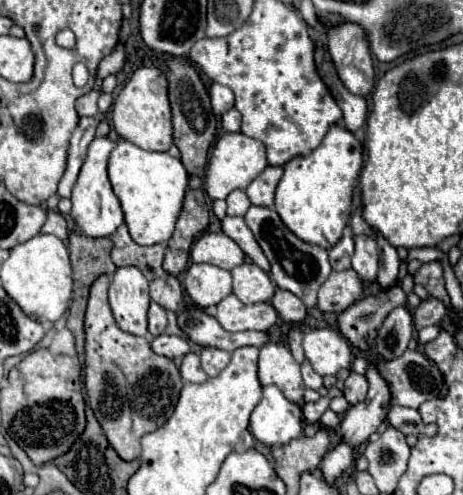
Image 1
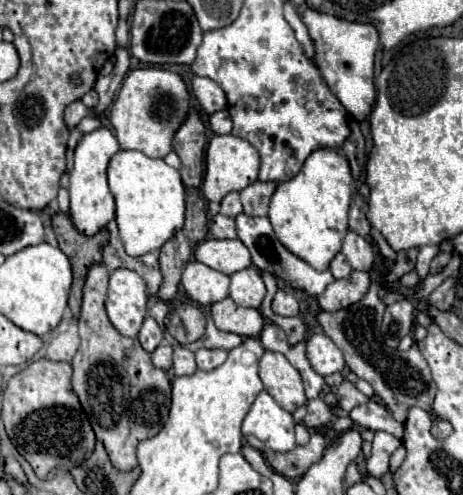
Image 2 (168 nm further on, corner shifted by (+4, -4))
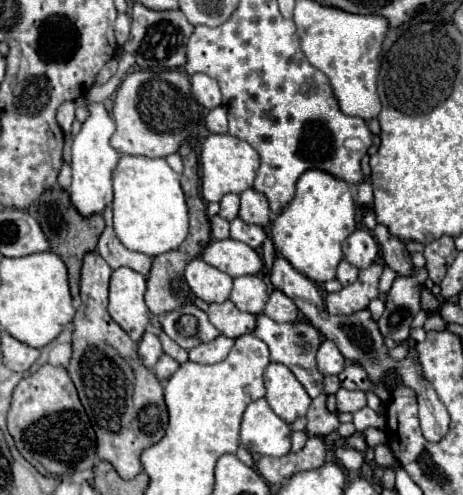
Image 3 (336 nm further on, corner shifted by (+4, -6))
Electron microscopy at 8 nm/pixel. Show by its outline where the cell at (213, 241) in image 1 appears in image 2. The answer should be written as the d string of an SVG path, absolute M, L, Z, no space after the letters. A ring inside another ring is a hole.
M206 238L196 246L194 258L222 274L228 274L228 276L238 270L244 270L252 264L250 252L240 240Z

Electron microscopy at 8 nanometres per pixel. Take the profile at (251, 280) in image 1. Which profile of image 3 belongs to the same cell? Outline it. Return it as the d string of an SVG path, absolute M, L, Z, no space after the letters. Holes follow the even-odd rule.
M240 276L234 280L234 288L230 294L230 300L236 304L238 310L260 314L264 310L264 304L268 300L266 282L258 276Z

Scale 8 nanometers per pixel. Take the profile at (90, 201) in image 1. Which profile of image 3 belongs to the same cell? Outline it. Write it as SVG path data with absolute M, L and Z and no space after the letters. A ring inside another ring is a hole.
M88 104L88 118L82 122L82 130L78 136L74 136L72 144L72 184L70 184L70 198L76 210L82 216L90 216L96 212L102 212L112 202L112 172L120 160L120 154L110 146L110 136L114 134L114 120L110 112L106 112L104 104Z

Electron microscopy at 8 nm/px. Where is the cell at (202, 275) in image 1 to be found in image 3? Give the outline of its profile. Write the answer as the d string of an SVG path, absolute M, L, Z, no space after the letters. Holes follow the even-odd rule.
M194 258L184 272L192 292L204 302L224 302L232 292L232 278L222 270L206 264L202 258Z

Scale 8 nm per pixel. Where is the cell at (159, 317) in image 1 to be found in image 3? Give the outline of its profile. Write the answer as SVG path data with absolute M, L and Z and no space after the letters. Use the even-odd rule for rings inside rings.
M146 332L146 334L142 336L140 344L138 344L140 362L142 362L148 370L152 370L154 364L156 364L156 360L160 358L160 354L162 354L162 344L160 344L158 336L156 336L154 332Z

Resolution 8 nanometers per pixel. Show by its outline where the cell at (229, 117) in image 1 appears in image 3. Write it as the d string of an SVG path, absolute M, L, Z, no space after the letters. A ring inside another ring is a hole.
M218 106L212 108L206 116L206 128L214 134L226 134L228 132L228 120L226 120L226 108Z

